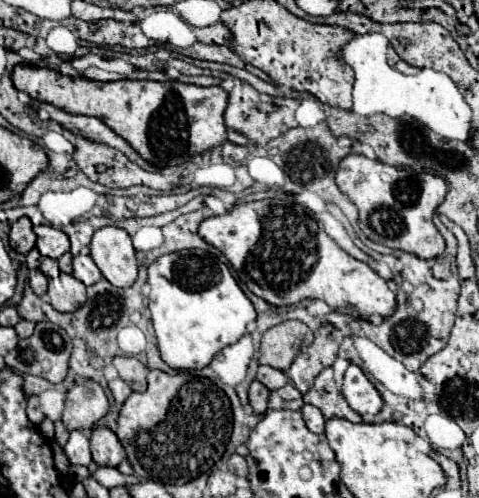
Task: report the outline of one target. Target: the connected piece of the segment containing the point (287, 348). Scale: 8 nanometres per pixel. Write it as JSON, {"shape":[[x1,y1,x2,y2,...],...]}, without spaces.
{"shape":[[282,321,268,329,260,343,260,365,286,371,294,357,304,351,314,339,314,333,302,321]]}

